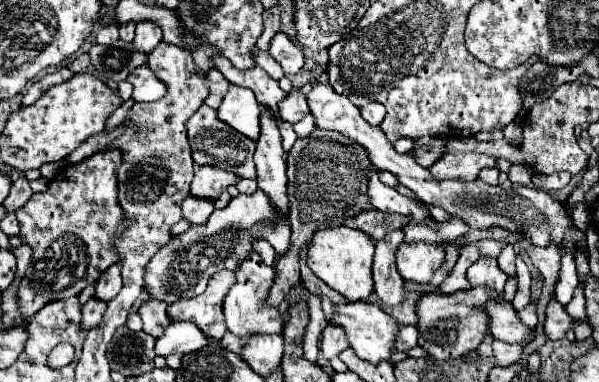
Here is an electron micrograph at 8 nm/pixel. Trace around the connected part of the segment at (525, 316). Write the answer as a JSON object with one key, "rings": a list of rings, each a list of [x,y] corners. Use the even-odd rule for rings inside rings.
{"rings":[[[534,303],[526,305],[524,309],[520,309],[520,311],[518,311],[518,319],[520,319],[520,321],[526,325],[526,327],[534,329],[534,327],[538,325],[538,317],[536,317],[536,309],[534,309]]]}

